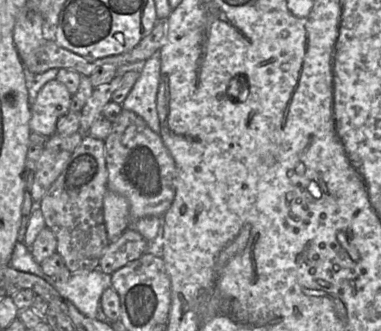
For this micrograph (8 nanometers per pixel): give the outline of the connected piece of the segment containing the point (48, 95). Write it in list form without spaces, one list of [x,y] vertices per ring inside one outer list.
[[[48,81],[31,104],[29,126],[32,132],[51,137],[59,119],[69,112],[72,95],[64,84]]]

